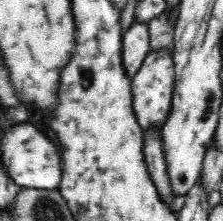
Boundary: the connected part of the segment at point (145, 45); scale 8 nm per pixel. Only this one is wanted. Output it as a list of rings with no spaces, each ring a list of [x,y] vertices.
[[[134,20],[130,27],[123,32],[122,64],[134,77],[135,71],[142,65],[144,58],[150,51],[150,31],[148,22]]]

